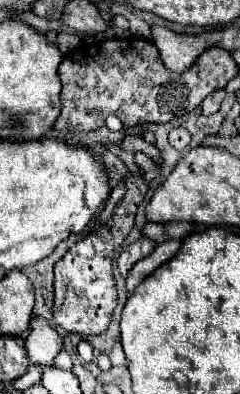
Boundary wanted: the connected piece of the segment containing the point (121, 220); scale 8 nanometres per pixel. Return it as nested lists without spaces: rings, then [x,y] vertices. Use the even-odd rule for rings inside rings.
[[[143,152],[135,154],[135,162],[143,170],[143,174],[141,176],[129,174],[125,178],[127,194],[123,196],[121,204],[115,208],[113,216],[107,220],[107,224],[97,228],[87,238],[81,238],[55,264],[53,318],[55,318],[55,324],[59,324],[67,332],[75,332],[75,334],[83,334],[83,336],[101,334],[101,332],[107,330],[107,326],[111,322],[111,314],[113,314],[113,310],[117,306],[117,302],[115,302],[117,290],[115,290],[115,280],[113,280],[113,270],[111,270],[113,254],[123,244],[123,240],[127,238],[127,234],[133,228],[137,206],[141,204],[141,200],[143,200],[143,196],[147,192],[147,182],[151,182],[159,174],[157,164],[149,156],[145,156]]]

